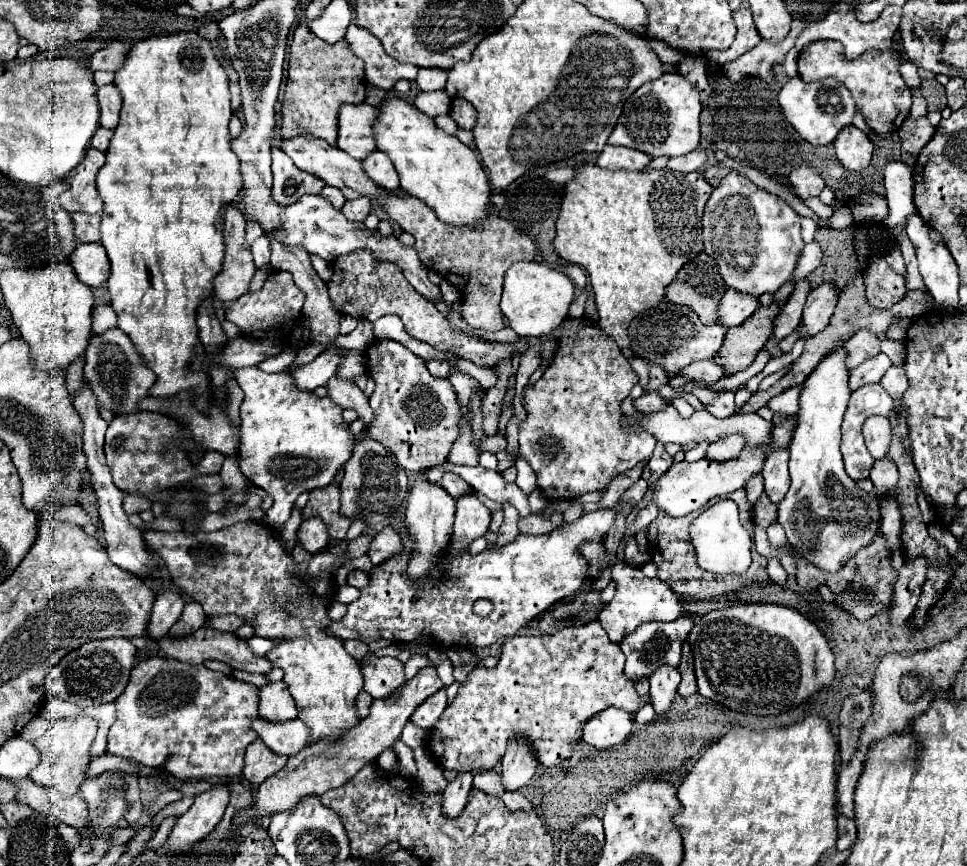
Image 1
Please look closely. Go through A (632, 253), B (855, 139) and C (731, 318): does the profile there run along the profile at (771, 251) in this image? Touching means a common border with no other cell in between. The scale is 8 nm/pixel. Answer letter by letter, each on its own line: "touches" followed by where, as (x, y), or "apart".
A: touches (702, 222)
B: apart
C: touches (743, 292)

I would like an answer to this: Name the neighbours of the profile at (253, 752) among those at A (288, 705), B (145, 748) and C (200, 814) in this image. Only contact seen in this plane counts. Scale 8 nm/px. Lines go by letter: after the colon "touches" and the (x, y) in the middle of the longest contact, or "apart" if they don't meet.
A: apart
B: touches (245, 753)
C: apart

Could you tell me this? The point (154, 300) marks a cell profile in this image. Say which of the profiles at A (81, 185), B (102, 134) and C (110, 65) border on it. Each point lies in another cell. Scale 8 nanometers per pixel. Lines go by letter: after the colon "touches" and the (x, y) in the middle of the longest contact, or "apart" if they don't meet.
A: touches (95, 185)
B: touches (110, 141)
C: touches (124, 60)

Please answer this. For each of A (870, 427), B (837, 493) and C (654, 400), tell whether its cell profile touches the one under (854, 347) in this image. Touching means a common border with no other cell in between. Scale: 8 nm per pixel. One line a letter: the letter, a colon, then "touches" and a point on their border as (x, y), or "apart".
A: apart
B: touches (845, 358)
C: apart

